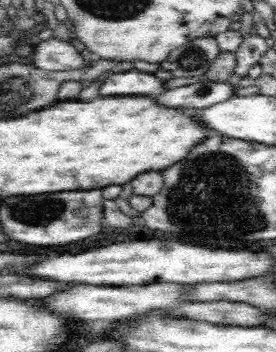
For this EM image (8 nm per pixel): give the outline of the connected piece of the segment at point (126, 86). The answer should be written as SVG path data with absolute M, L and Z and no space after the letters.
M126 71L126 73L114 73L110 79L104 79L104 85L100 85L100 93L106 97L120 97L120 95L144 95L150 97L156 91L164 89L164 80L158 79L153 73L141 71Z

